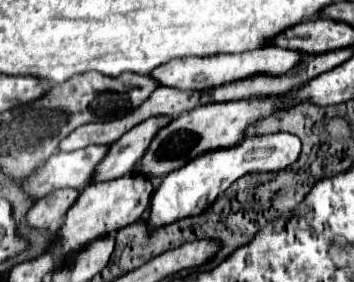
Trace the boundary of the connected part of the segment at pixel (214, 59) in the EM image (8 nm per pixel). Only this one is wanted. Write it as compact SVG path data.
M263 47L263 49L245 51L245 53L219 53L209 57L183 57L183 59L173 59L173 61L167 61L165 65L159 65L157 69L151 71L151 77L155 77L161 85L169 85L177 89L211 89L211 87L219 87L237 79L259 75L259 73L281 75L289 71L293 65L297 65L303 57L305 55L293 53L281 47Z

